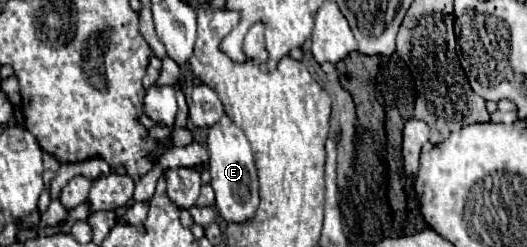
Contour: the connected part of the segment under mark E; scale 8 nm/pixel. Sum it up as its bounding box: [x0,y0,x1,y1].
[206,115,260,223]

